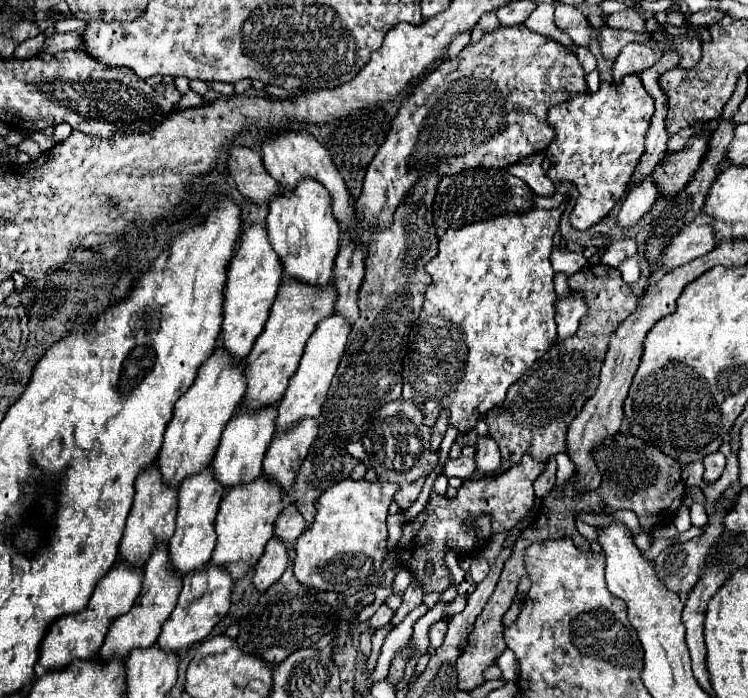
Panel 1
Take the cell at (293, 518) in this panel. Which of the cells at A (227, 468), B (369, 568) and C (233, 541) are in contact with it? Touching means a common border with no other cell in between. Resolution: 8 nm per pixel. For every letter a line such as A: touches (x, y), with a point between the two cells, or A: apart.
A: apart
B: touches (299, 535)
C: touches (277, 517)

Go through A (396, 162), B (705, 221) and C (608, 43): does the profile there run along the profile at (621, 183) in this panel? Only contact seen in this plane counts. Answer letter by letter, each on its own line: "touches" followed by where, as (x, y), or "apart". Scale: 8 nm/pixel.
A: touches (550, 121)
B: apart
C: touches (635, 41)

